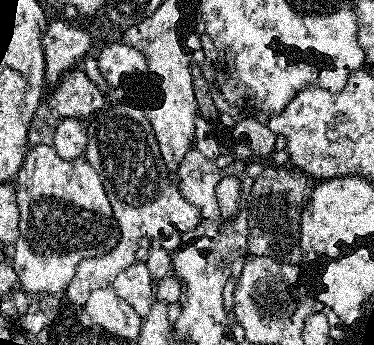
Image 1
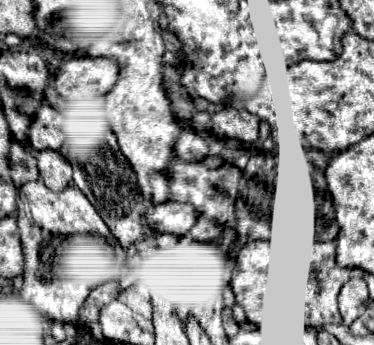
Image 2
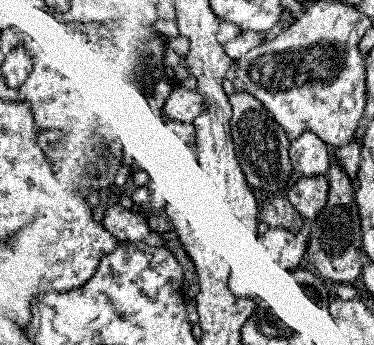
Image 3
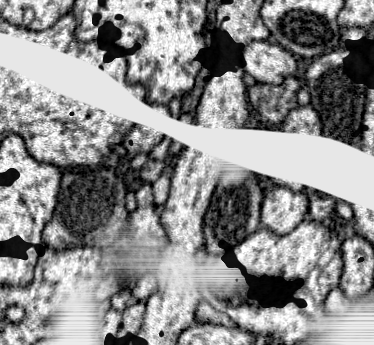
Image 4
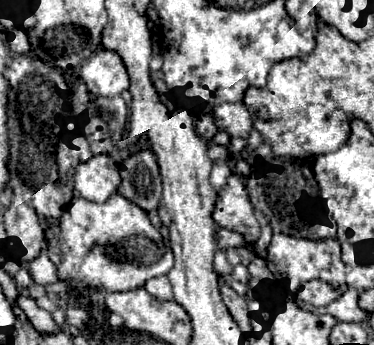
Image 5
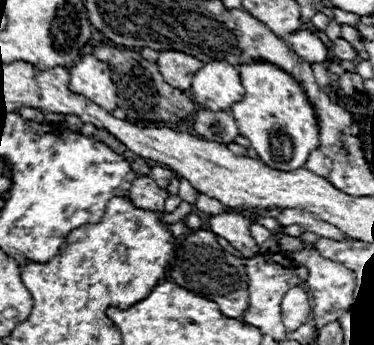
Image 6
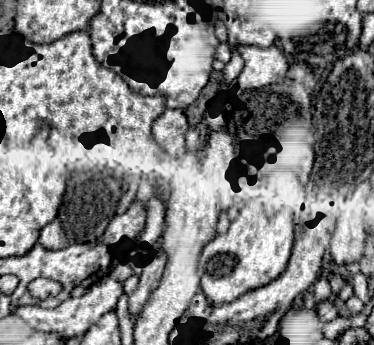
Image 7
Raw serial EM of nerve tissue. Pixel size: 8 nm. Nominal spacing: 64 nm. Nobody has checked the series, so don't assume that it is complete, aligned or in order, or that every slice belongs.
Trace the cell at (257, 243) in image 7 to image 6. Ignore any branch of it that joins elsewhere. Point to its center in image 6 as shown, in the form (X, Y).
(277, 120)

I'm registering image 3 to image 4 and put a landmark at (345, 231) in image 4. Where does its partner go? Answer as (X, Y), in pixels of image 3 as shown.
(361, 127)

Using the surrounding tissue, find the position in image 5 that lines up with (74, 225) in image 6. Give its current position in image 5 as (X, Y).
(270, 66)

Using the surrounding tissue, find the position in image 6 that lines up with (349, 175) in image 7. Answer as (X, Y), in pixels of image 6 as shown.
(201, 18)

